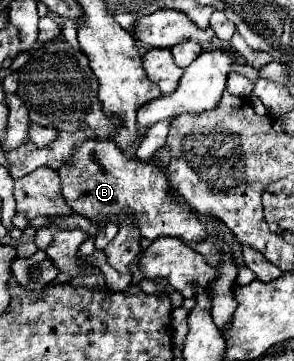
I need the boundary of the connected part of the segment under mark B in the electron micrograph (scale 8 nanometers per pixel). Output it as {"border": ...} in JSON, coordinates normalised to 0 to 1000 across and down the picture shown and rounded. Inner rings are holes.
{"border":[[[296,388],[296,399],[269,399],[255,432],[241,432],[241,454],[201,465],[201,488],[221,565],[316,615],[384,615],[412,626],[412,587],[439,582],[439,604],[486,659],[602,654],[616,665],[684,665],[704,654],[663,587],[582,543],[588,532],[554,476],[520,454],[466,454],[425,438],[384,388]]]}

